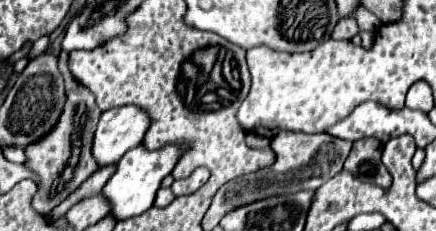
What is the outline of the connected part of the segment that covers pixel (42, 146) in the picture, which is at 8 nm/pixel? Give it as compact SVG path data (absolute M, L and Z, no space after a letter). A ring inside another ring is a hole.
M60 51L58 55L58 69L64 77L64 87L66 87L66 105L62 109L62 117L58 119L58 125L54 125L54 129L50 129L50 133L46 133L46 137L40 137L38 141L34 141L34 145L28 145L24 149L26 153L26 161L24 161L24 167L30 169L34 175L38 175L40 183L38 183L38 191L32 199L32 207L36 213L40 215L46 215L50 213L56 205L60 205L74 189L78 189L78 185L82 185L82 181L86 181L94 171L98 171L98 165L96 161L92 159L92 153L90 153L90 147L92 147L92 135L94 135L94 129L96 129L96 123L98 123L98 117L100 117L100 109L98 105L94 103L94 97L92 93L82 87L68 71L66 67L66 59L68 59L68 53L66 51ZM78 107L84 107L84 123L82 123L82 129L80 129L80 143L72 143L72 131L74 131L74 115L78 111ZM68 161L74 161L74 165L70 165Z

